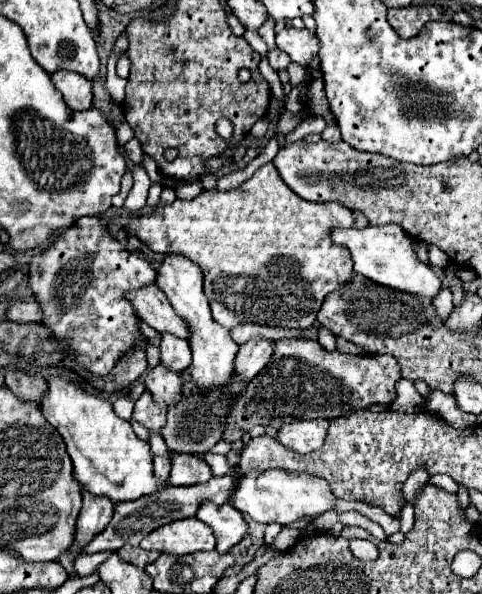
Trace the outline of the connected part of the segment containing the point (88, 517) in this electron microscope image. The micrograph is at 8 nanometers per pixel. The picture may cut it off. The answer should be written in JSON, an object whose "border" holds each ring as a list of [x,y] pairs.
{"border":[[[82,492],[84,496],[84,506],[80,510],[78,522],[76,522],[76,538],[74,544],[70,546],[68,552],[64,552],[58,562],[68,570],[70,576],[76,576],[72,570],[72,562],[78,550],[82,550],[92,536],[96,536],[98,532],[102,532],[114,512],[114,504],[112,500],[106,500],[106,496],[90,496],[90,492]]]}

